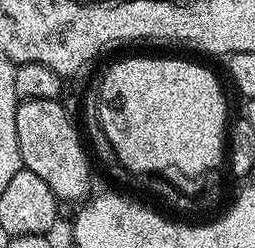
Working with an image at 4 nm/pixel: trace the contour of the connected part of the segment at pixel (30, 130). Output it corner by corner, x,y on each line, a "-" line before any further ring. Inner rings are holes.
58,99
21,100
16,109
16,141
20,145
23,168
42,178
60,201
67,199
77,204
91,194
91,156
79,128
78,131
74,128
69,113
60,104

